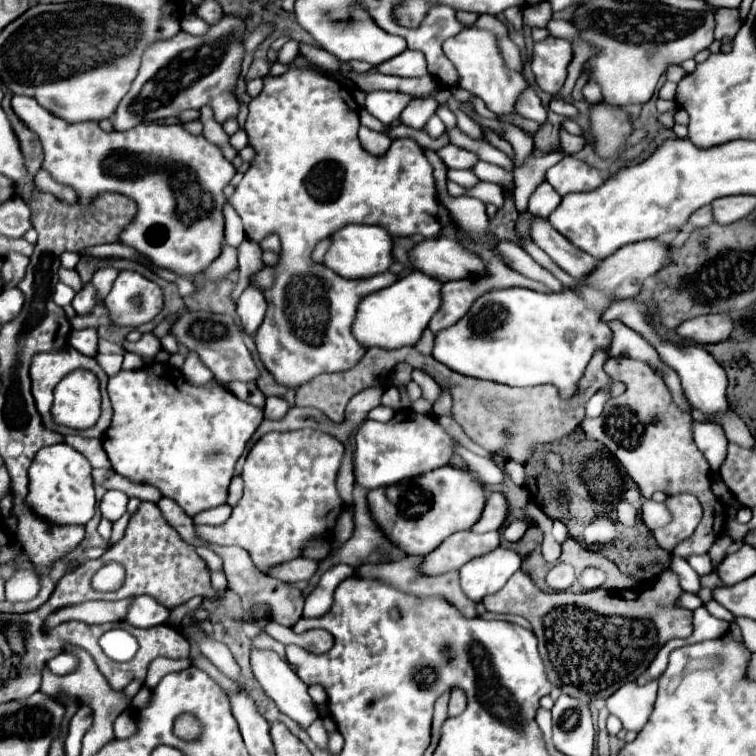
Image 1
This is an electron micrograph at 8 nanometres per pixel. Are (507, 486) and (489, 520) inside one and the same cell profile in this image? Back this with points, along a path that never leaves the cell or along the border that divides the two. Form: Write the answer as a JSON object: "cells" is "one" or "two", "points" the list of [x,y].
{"cells":"two","points":[[490,490],[503,492],[503,494],[505,494],[506,496],[506,499],[508,500],[508,516],[506,522],[504,523],[504,527]]}

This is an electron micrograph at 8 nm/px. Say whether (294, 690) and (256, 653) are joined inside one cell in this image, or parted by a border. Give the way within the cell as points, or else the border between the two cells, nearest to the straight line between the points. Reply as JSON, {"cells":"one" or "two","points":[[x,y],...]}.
{"cells":"one","points":[[271,677]]}

